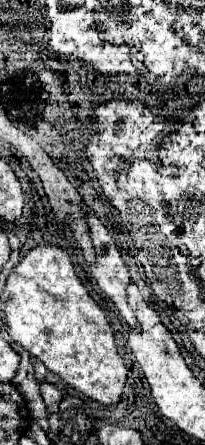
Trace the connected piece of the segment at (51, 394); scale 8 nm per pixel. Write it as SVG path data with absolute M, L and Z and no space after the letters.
M48 382L40 384L40 392L42 392L42 398L46 402L46 410L48 412L58 412L58 404L62 400L62 392L56 386L48 384Z

